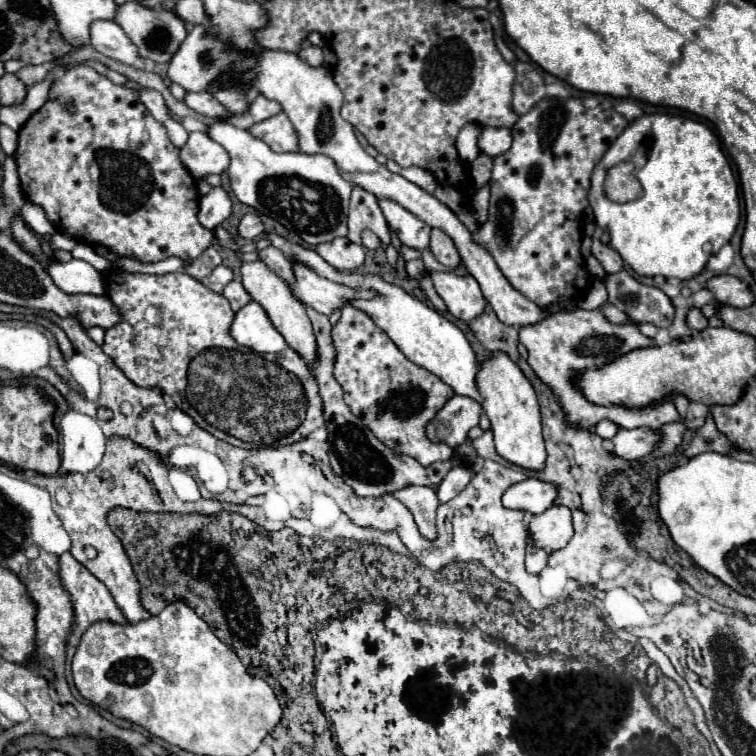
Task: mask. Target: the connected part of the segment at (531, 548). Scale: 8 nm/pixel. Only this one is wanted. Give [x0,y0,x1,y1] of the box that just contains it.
[526,540,548,574]

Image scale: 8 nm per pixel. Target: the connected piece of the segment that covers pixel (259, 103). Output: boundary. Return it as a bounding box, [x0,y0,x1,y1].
[250,96,282,122]

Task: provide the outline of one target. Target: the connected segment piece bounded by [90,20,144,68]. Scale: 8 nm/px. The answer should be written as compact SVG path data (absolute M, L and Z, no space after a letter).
M96 20L90 24L90 44L104 56L134 68L144 68L144 60L138 56L138 50L130 44L130 40L126 40L122 28L118 28L112 20Z

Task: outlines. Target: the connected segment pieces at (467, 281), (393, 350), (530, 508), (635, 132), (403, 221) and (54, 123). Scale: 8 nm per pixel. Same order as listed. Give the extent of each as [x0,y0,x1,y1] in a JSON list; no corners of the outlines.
[[430,272,486,322],[332,304,454,466],[502,478,558,514],[588,114,740,280],[378,198,430,250],[16,66,214,264]]

